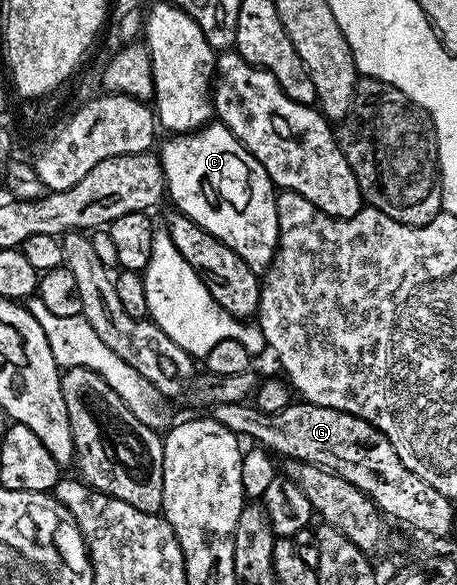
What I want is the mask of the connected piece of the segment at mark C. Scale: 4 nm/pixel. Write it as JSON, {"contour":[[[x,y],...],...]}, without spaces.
{"contour":[[[209,121],[196,131],[173,134],[162,143],[158,158],[164,169],[167,198],[172,198],[176,206],[173,208],[234,249],[252,271],[267,271],[276,255],[280,230],[276,212],[278,191],[264,166],[219,121]]]}

